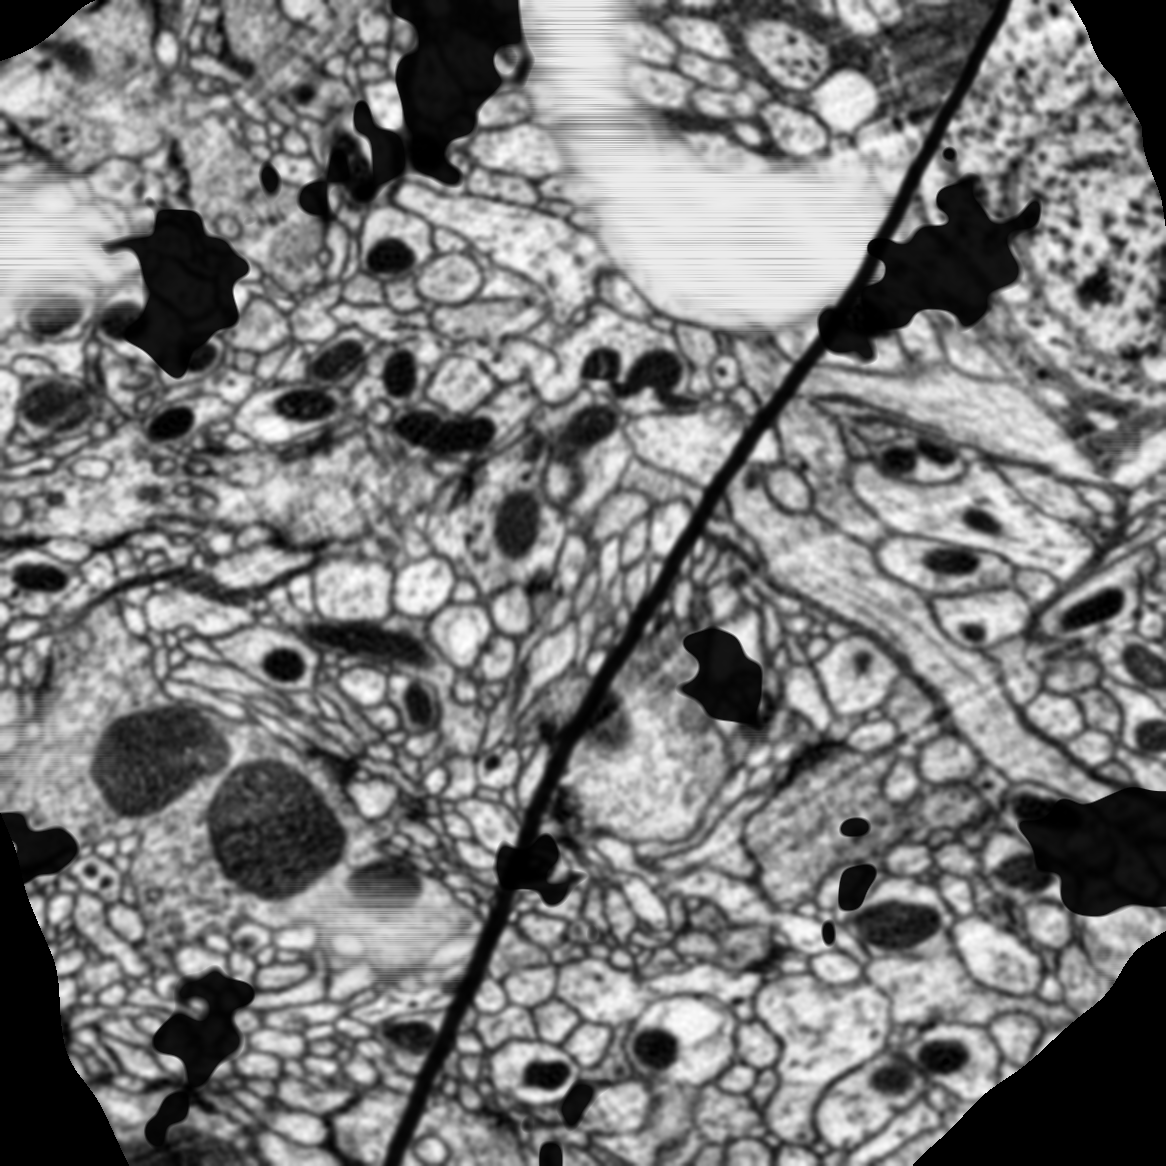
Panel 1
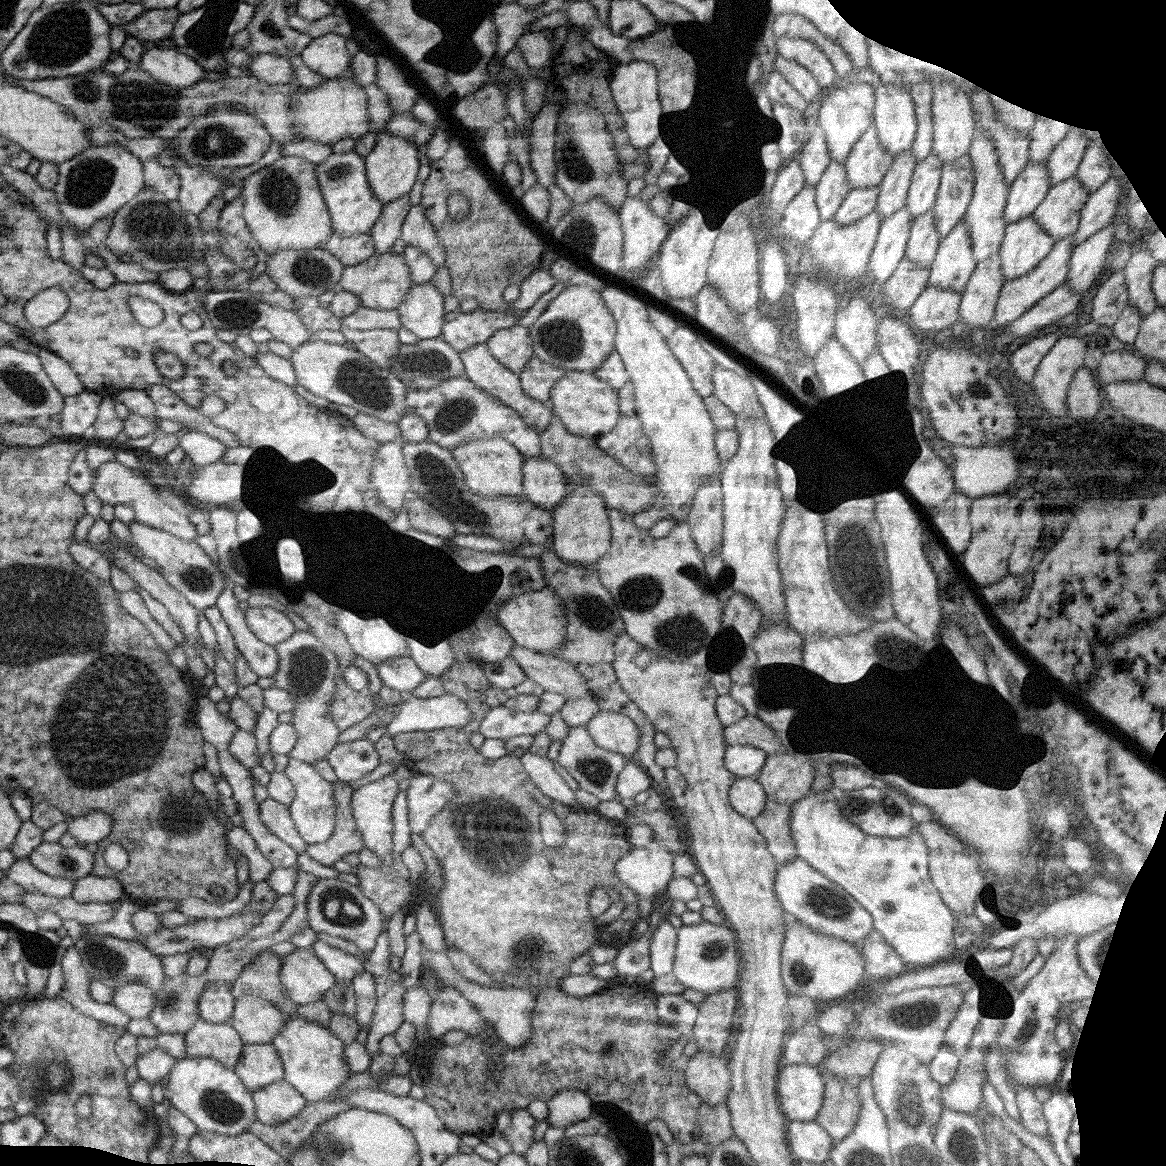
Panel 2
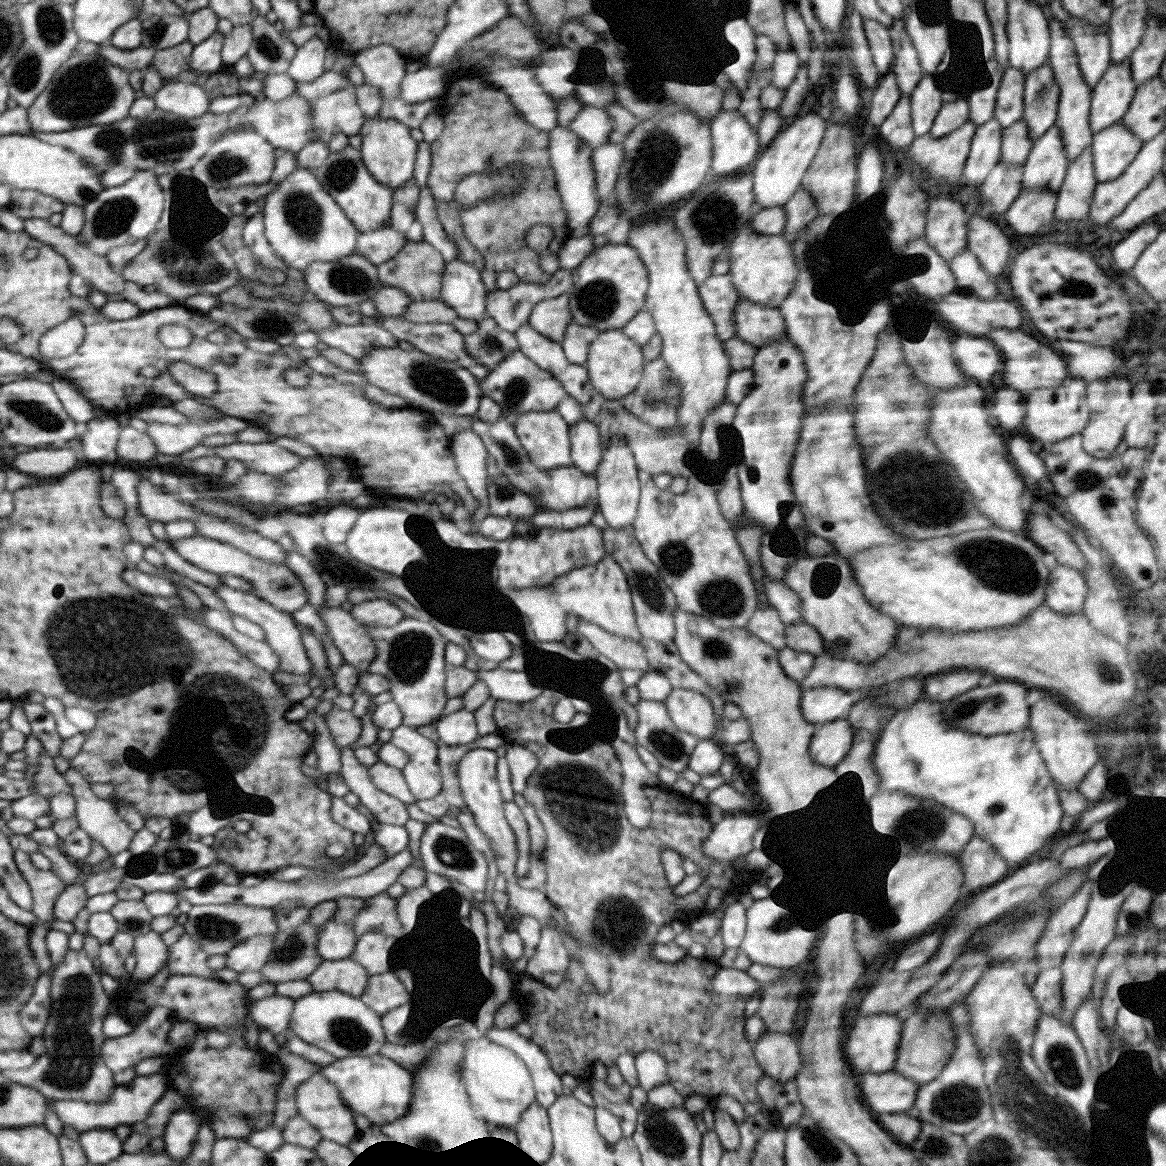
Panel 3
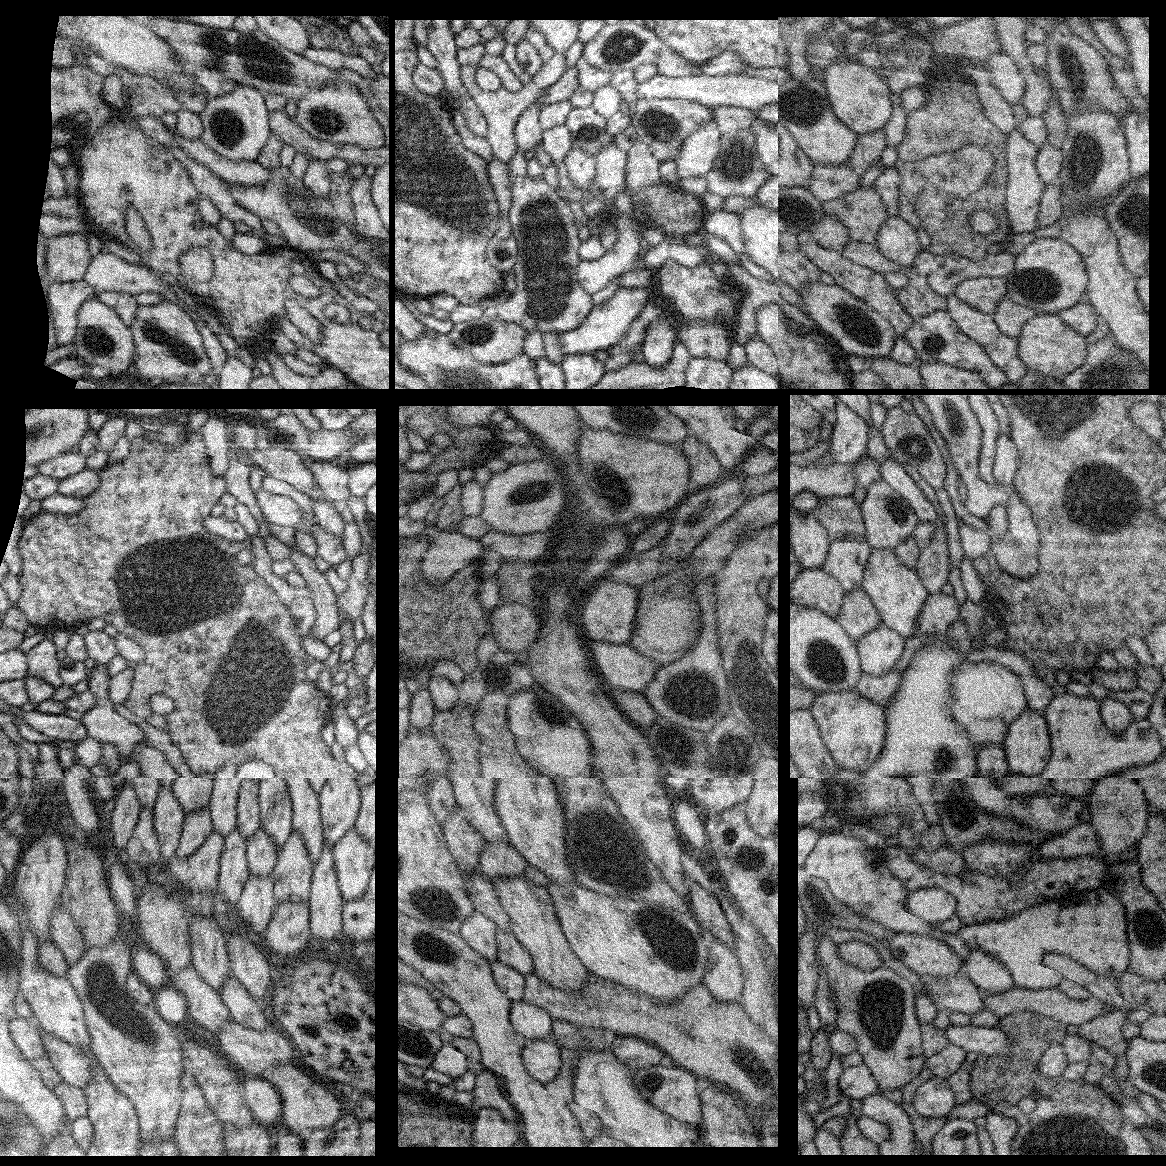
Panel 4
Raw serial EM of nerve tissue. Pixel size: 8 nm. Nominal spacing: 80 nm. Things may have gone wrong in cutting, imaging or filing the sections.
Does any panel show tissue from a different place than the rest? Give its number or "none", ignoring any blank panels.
none

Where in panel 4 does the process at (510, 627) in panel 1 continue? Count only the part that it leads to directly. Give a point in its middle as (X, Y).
(990, 974)

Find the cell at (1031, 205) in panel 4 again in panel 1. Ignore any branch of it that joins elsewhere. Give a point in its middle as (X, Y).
(304, 170)

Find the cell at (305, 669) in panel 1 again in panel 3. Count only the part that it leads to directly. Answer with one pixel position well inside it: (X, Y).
(276, 583)

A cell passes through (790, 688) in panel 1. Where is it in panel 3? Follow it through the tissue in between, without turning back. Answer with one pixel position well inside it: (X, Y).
(733, 928)

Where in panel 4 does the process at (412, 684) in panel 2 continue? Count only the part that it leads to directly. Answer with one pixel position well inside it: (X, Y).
(958, 994)

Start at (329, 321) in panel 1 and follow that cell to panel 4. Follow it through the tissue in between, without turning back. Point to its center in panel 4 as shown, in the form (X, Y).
(899, 242)

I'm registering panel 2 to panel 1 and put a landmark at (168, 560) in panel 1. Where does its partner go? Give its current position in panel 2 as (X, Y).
(148, 437)

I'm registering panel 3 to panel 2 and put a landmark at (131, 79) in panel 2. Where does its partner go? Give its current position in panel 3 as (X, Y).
(154, 119)

